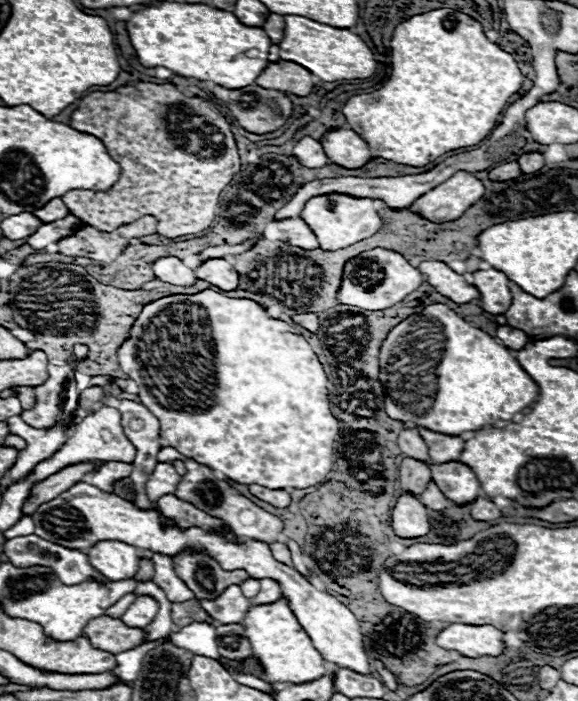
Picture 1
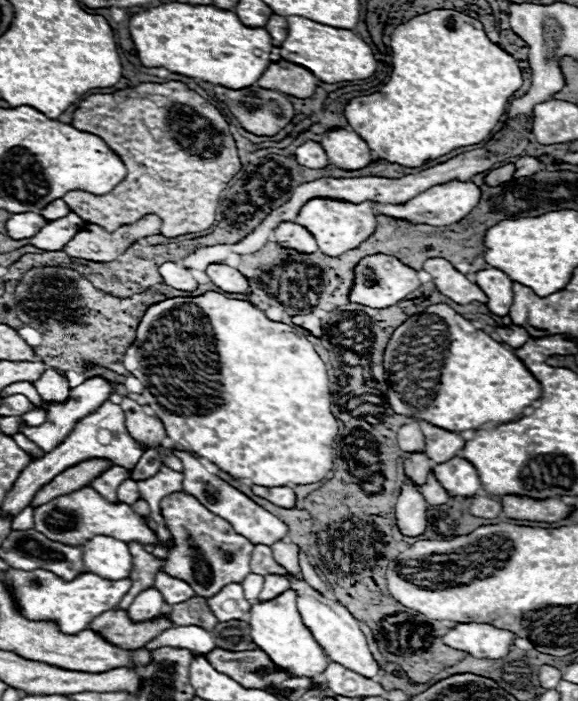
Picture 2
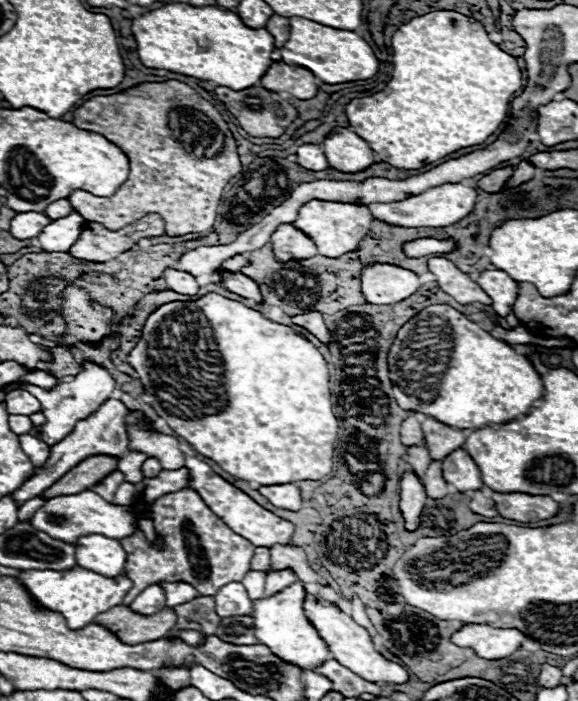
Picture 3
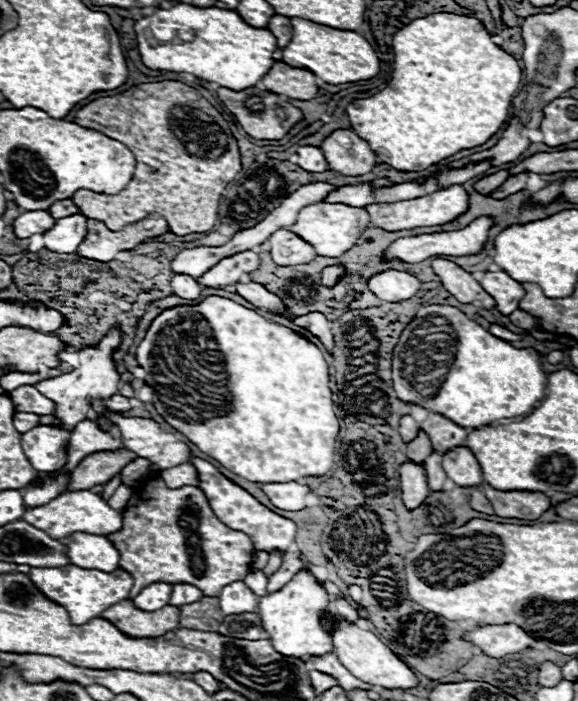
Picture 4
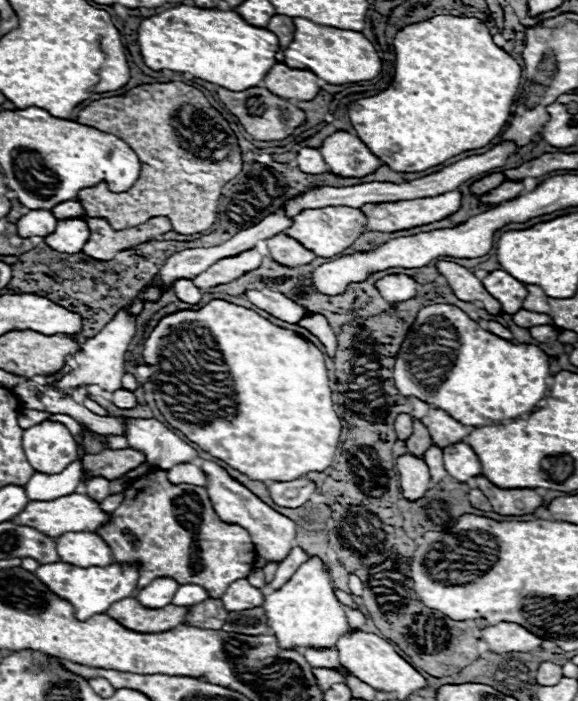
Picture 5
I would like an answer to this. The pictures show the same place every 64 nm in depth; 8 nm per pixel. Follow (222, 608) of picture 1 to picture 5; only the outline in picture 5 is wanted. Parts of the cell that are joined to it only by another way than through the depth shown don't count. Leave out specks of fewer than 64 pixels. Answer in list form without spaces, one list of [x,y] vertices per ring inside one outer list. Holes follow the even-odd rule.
[[[238,580],[226,588],[226,592],[222,594],[220,600],[228,612],[240,612],[240,610],[260,606],[264,596],[260,594],[258,588],[250,586],[248,580]]]

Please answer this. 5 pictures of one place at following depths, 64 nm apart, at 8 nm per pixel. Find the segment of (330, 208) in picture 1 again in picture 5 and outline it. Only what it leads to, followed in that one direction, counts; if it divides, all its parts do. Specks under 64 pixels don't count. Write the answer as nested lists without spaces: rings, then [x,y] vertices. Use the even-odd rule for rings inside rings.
[[[326,206],[326,208],[302,210],[298,216],[294,216],[294,224],[286,230],[286,234],[306,244],[306,248],[310,248],[316,256],[332,258],[340,256],[348,246],[352,246],[354,240],[364,232],[364,228],[366,228],[366,216],[362,214],[362,210],[348,206]]]

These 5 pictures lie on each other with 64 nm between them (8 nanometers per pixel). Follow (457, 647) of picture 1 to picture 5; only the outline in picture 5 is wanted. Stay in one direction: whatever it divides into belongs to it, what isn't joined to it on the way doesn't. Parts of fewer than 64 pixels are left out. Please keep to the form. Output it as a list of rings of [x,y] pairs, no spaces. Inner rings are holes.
[[[502,622],[502,624],[480,630],[480,640],[494,654],[528,652],[528,650],[540,648],[540,644],[542,644],[542,640],[538,636],[534,636],[532,632],[526,632],[526,628],[522,628],[514,622]]]

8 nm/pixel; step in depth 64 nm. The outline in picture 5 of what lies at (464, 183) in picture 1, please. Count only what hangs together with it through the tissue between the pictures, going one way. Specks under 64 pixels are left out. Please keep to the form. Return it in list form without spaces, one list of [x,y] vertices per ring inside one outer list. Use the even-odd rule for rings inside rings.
[[[452,190],[430,198],[364,204],[360,210],[366,214],[368,220],[366,230],[398,232],[398,230],[440,222],[452,216],[454,212],[458,212],[460,204],[462,204],[462,194],[458,190]]]

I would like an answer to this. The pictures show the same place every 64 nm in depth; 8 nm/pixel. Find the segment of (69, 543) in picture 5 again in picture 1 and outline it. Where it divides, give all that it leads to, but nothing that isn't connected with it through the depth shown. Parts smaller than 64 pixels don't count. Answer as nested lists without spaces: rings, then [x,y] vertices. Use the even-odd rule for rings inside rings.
[[[116,540],[98,542],[90,552],[90,564],[106,574],[108,580],[128,580],[138,574],[138,550],[130,544],[120,544]]]

